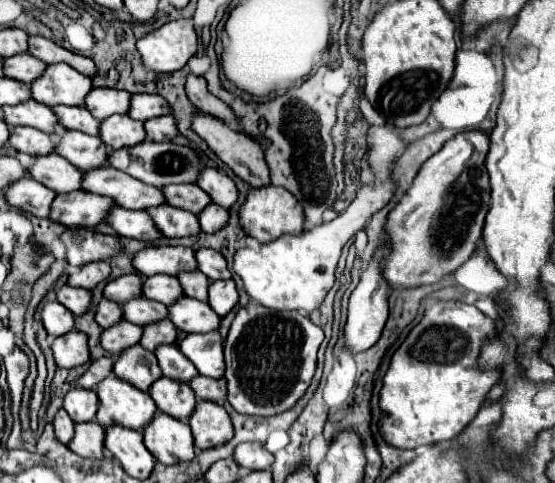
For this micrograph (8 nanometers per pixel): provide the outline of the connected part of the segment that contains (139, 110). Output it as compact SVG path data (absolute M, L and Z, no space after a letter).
M134 94L130 98L128 116L134 120L144 122L144 120L164 116L164 114L170 114L168 102L164 102L164 98L160 98L158 94Z

